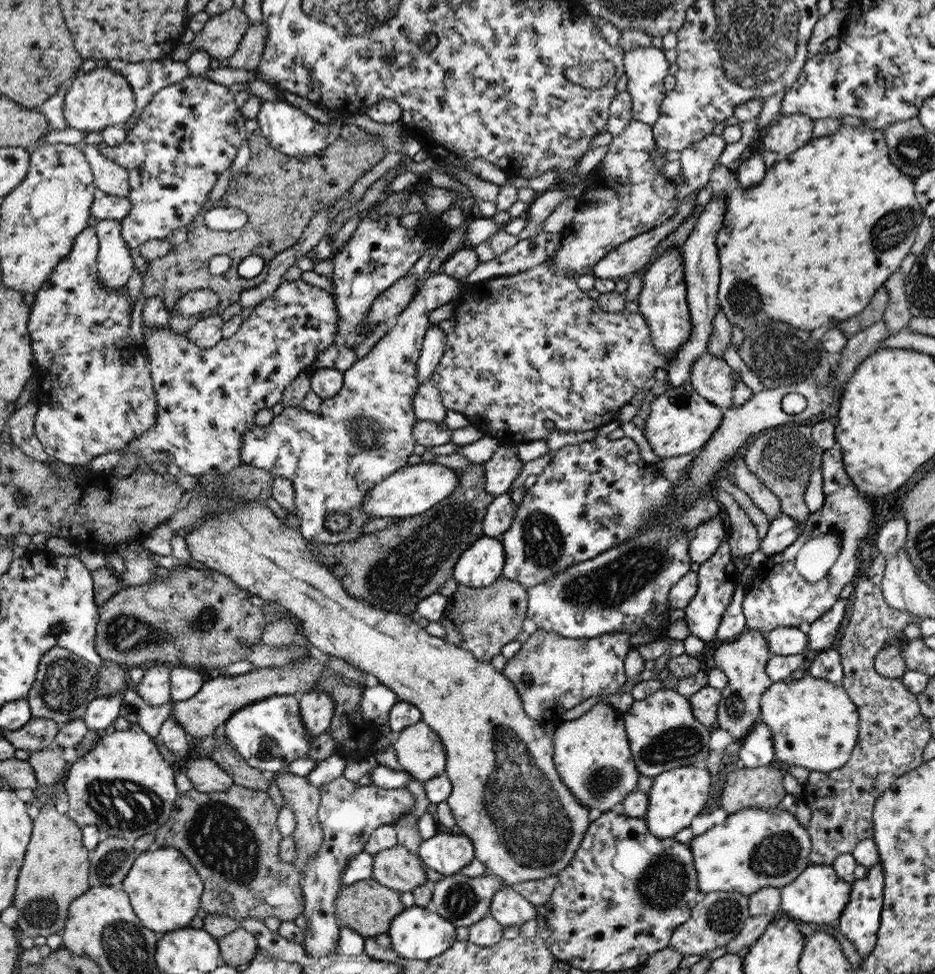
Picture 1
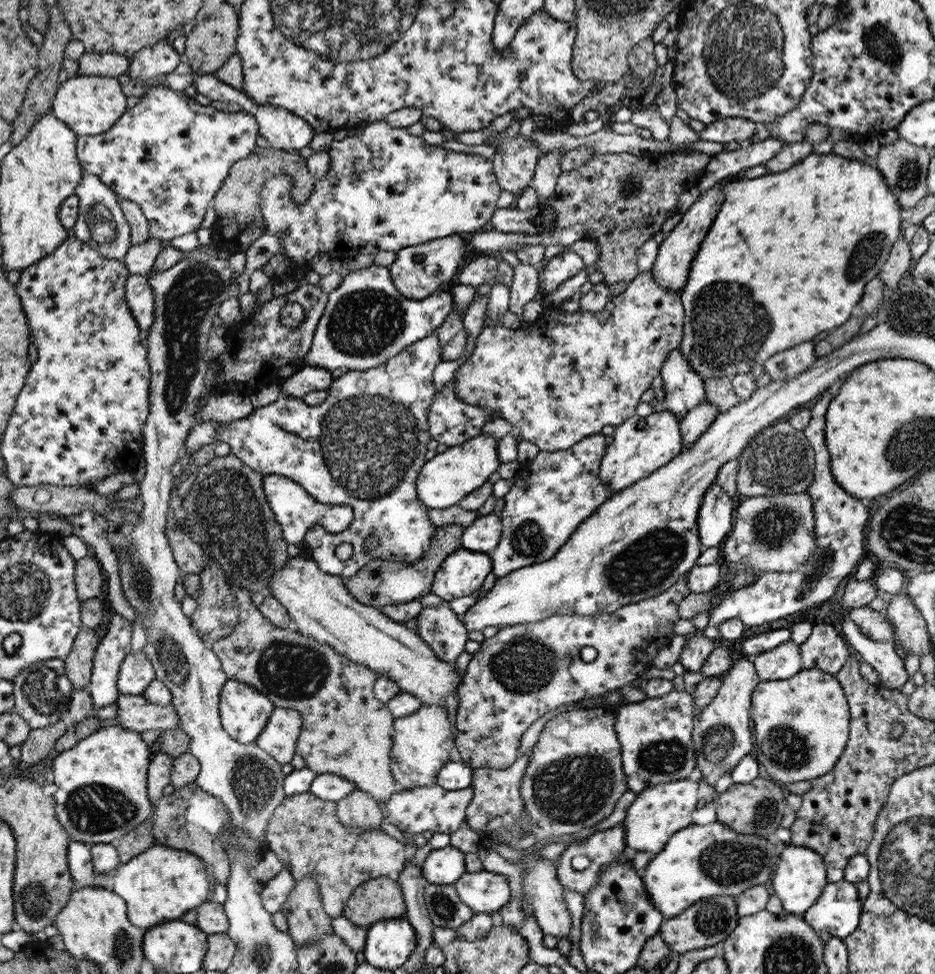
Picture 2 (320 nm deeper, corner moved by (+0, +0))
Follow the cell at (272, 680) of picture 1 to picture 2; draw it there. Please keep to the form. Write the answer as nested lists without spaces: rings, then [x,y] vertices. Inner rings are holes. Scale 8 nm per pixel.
[[[120,694],[117,706],[116,724],[126,730],[139,733],[144,730],[174,730],[179,728],[179,718],[171,704],[158,706],[148,702],[143,695]]]

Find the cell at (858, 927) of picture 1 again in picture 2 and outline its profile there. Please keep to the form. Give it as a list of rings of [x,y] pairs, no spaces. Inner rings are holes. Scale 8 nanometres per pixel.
[[[842,879],[826,884],[816,902],[803,914],[804,921],[816,932],[824,931],[833,937],[846,938],[857,931],[862,916],[861,906],[864,904],[858,897],[856,884]]]

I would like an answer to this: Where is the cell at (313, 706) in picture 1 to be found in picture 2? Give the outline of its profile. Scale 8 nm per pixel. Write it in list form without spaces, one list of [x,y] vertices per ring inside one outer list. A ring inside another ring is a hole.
[[[277,707],[256,744],[273,755],[279,763],[286,764],[297,754],[297,742],[302,730],[304,717],[301,711]]]

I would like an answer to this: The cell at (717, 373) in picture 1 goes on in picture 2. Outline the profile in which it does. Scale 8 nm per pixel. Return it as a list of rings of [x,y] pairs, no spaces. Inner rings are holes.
[[[705,400],[700,406],[690,410],[683,420],[680,420],[683,450],[690,449],[692,443],[696,443],[696,440],[706,433],[709,426],[716,420],[718,413],[720,413],[719,408]]]

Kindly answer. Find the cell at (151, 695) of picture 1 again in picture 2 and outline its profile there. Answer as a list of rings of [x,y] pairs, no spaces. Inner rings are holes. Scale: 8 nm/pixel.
[[[142,651],[129,653],[120,666],[120,674],[117,687],[120,694],[142,695],[146,687],[155,679],[155,670],[148,658]]]

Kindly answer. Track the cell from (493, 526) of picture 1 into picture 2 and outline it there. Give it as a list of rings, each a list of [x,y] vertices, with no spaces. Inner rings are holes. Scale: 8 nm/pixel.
[[[491,513],[477,517],[465,528],[461,548],[490,554],[499,545],[501,532],[502,521],[499,516]]]

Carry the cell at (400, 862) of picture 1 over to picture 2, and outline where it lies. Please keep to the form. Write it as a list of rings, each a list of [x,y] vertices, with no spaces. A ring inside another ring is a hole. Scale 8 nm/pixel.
[[[310,792],[287,797],[282,801],[270,818],[264,835],[270,842],[270,851],[287,864],[295,883],[303,878],[313,878],[317,882],[325,910],[332,920],[343,916],[345,904],[358,885],[378,877],[397,879],[400,872],[404,872],[405,863],[409,860],[405,843],[398,842],[393,835],[386,834],[381,829],[366,830],[342,826],[337,818],[337,802],[321,800]]]

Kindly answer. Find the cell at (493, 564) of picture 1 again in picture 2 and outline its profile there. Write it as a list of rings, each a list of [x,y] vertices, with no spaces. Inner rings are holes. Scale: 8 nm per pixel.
[[[459,548],[445,558],[433,582],[432,594],[448,604],[454,598],[470,596],[481,590],[484,580],[493,570],[489,553]]]

